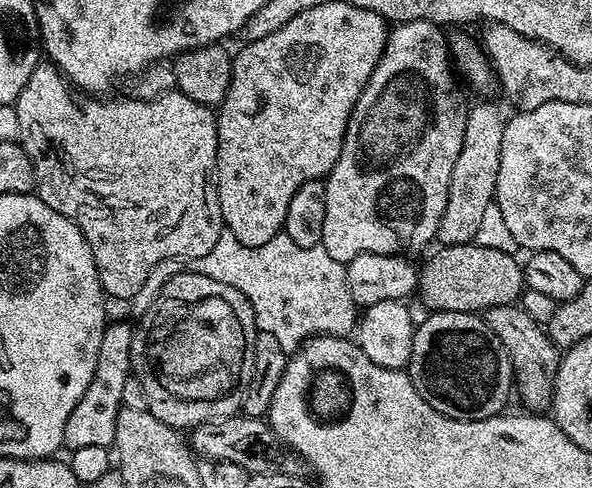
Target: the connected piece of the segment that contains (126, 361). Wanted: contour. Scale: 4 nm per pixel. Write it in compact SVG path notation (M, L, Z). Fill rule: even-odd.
M111 321L106 327L100 352L98 353L98 367L92 376L92 384L88 384L88 392L80 396L80 404L72 408L72 416L64 424L62 441L67 451L76 448L96 448L97 446L113 447L116 436L117 414L123 407L122 395L124 384L132 376L130 369L130 349L134 326L126 322Z

